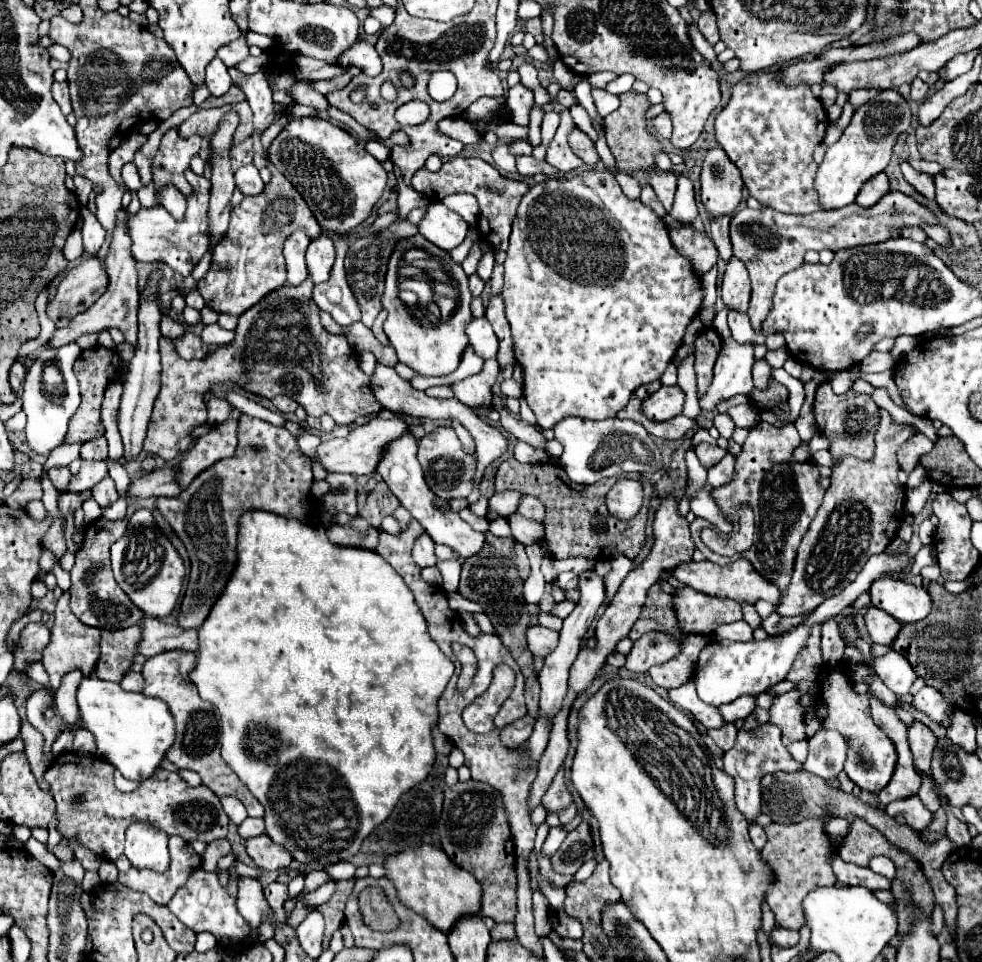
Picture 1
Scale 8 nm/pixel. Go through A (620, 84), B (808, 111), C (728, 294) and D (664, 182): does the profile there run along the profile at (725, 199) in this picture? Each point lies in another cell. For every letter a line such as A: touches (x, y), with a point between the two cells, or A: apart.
A: apart
B: touches (733, 163)
C: apart
D: apart

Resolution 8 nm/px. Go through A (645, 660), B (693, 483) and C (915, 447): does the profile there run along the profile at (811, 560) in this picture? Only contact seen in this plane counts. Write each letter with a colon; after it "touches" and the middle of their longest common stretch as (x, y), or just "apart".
A: apart
B: apart
C: touches (899, 452)

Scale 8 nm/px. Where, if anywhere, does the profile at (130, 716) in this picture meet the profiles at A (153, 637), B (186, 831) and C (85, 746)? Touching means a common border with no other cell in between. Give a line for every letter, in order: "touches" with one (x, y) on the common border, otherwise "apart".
A: apart
B: touches (107, 762)
C: touches (92, 736)

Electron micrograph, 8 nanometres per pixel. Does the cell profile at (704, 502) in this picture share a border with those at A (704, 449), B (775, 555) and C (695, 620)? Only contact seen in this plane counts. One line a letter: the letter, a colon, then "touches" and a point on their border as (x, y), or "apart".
A: apart
B: touches (714, 499)
C: apart

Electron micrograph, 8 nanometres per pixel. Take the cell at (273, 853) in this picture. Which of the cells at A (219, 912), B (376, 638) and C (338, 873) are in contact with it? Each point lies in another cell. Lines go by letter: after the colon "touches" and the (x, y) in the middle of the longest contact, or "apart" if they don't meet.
A: apart
B: touches (280, 844)
C: apart

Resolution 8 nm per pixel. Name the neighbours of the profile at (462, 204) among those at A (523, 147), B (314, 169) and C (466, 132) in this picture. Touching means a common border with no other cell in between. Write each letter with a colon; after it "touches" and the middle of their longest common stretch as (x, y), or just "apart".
A: apart
B: apart
C: apart

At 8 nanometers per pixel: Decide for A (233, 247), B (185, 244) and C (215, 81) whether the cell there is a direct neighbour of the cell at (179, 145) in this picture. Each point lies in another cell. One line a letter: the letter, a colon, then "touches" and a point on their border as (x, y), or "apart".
A: apart
B: touches (189, 183)
C: apart

